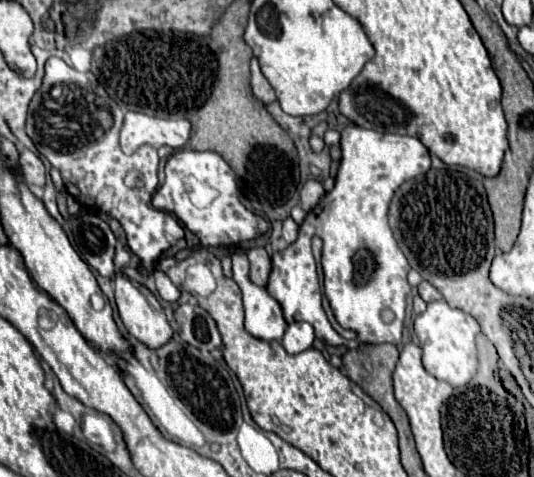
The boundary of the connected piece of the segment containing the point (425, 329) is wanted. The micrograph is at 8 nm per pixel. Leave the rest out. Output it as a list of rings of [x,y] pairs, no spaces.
[[[440,299],[430,303],[428,309],[414,319],[414,331],[422,347],[422,365],[430,375],[448,381],[452,387],[462,387],[476,375],[478,359],[474,337],[480,333],[480,327],[474,317],[452,309],[444,299]]]

